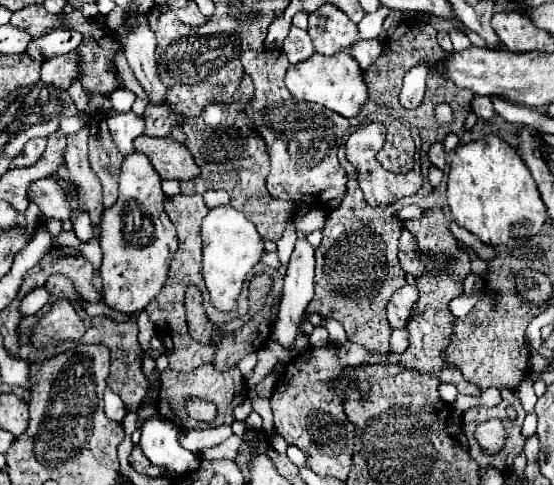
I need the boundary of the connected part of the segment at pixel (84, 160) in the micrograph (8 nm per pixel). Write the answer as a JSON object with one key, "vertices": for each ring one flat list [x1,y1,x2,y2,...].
{"vertices":[[84,126,80,132,66,136,66,168,70,174,70,180,78,186,80,190,80,200,86,210,90,210,92,222,98,228,100,214,102,214,102,186,96,178,96,174,90,170,88,162,88,126]]}

